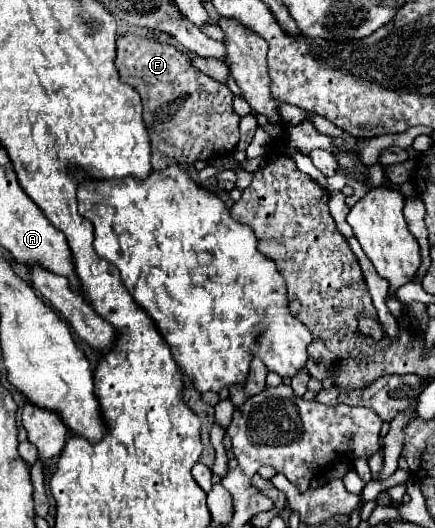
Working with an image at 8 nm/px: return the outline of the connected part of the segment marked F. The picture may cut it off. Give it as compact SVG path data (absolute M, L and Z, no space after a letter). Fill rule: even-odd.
M120 35L116 39L116 59L114 65L118 69L120 81L134 87L144 103L144 123L152 141L152 167L164 169L172 163L192 165L196 161L224 157L234 151L238 143L238 123L240 115L232 109L232 91L226 85L218 85L218 81L206 77L196 67L192 67L190 57L178 51L174 45L162 45L154 39L142 39L138 35Z

